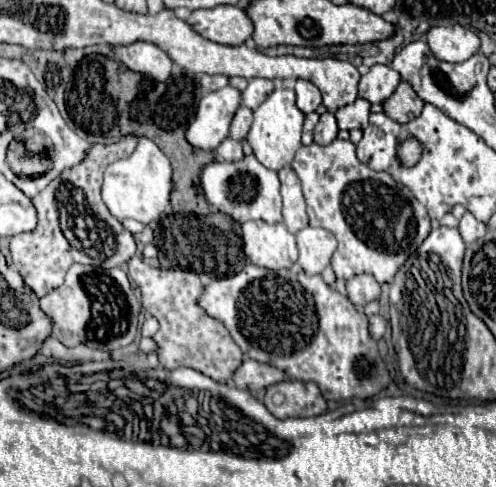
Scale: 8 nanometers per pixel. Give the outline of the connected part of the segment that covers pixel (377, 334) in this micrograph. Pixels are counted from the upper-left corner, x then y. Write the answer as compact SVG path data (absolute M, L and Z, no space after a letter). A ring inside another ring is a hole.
M380 313L378 315L370 315L368 319L370 319L370 333L372 333L372 337L380 339L384 335L386 327L388 327L388 321Z

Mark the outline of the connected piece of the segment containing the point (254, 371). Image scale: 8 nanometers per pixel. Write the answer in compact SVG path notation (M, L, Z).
M244 359L240 369L234 373L234 385L238 389L248 389L248 391L258 391L270 385L276 385L286 379L286 373L282 369L276 369L266 363L258 363L252 359Z

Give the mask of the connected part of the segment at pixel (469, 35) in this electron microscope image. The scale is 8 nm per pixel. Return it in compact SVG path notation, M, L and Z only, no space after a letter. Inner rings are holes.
M436 25L426 33L432 55L440 61L462 63L480 49L478 35L462 25Z

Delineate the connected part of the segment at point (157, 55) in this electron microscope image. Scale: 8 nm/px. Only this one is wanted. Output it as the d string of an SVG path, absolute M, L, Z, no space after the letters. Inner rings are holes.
M136 41L126 47L114 47L118 59L132 71L144 73L156 81L166 81L172 75L172 59L158 45Z

